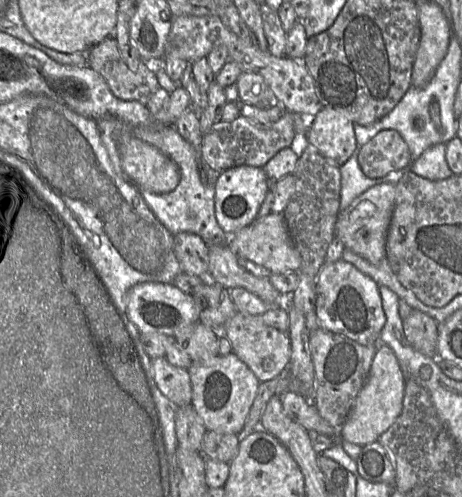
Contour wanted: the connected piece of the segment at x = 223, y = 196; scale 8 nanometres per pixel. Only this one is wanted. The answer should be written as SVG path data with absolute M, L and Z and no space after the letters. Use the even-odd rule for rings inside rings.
M239 166L220 173L215 184L215 216L221 229L229 236L250 225L265 199L268 183L263 168Z

